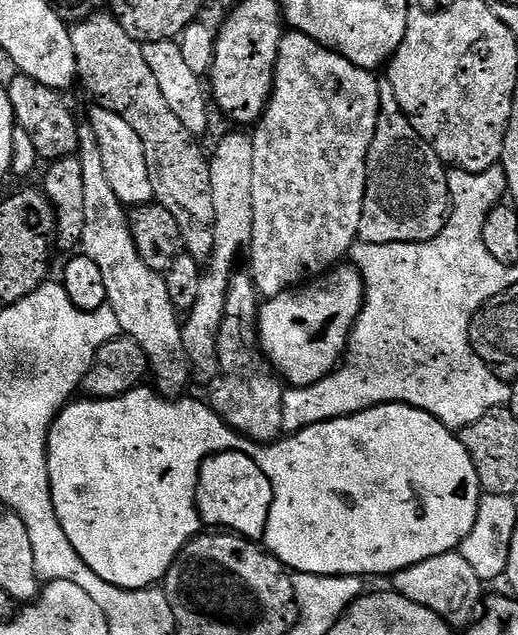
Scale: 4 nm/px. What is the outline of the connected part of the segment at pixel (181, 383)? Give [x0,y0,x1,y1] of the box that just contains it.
[78,124,192,398]

